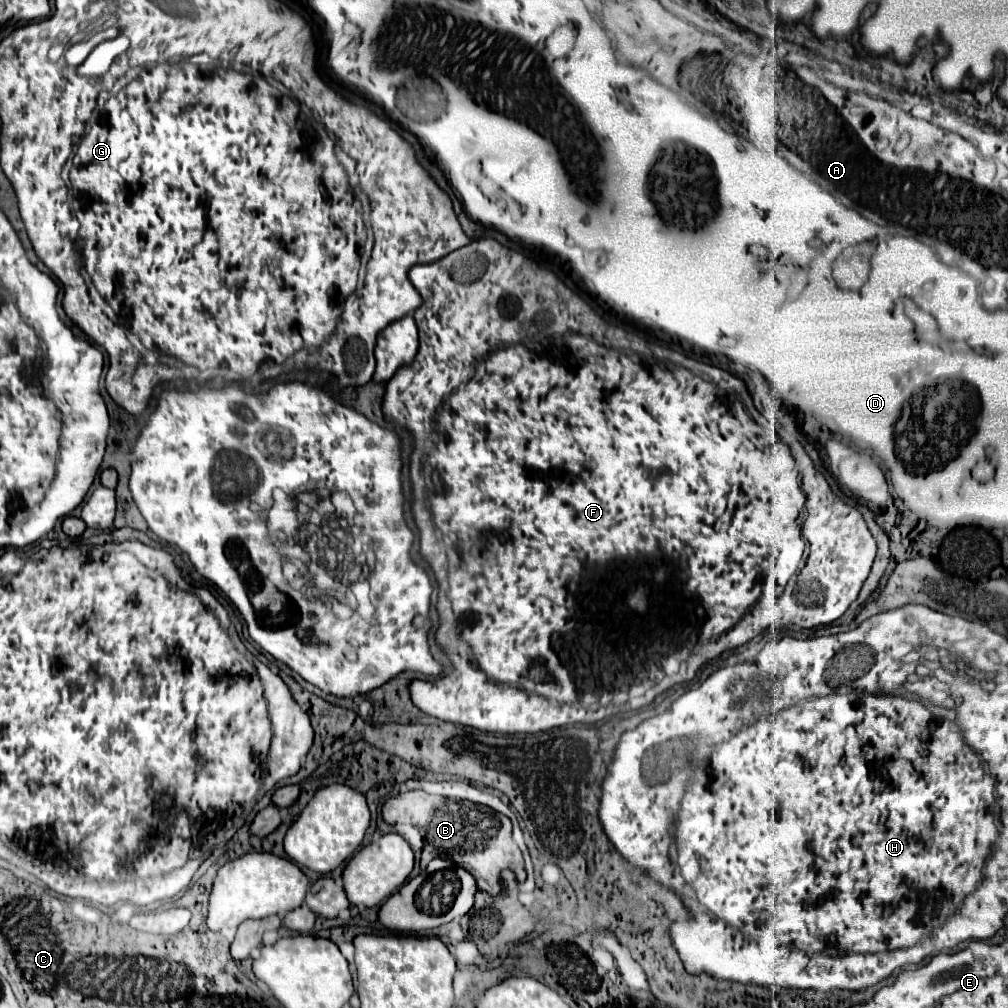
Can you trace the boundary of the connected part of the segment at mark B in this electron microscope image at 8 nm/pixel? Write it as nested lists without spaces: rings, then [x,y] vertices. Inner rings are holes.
[[[422,790],[402,792],[396,798],[388,798],[382,816],[388,824],[416,824],[424,838],[422,866],[426,866],[432,858],[442,856],[450,858],[454,864],[466,868],[474,878],[480,890],[490,896],[500,894],[500,872],[512,870],[518,882],[526,880],[524,860],[518,846],[512,842],[512,824],[510,818],[490,810],[488,806],[474,804],[468,800],[450,800],[442,796],[432,796]]]

